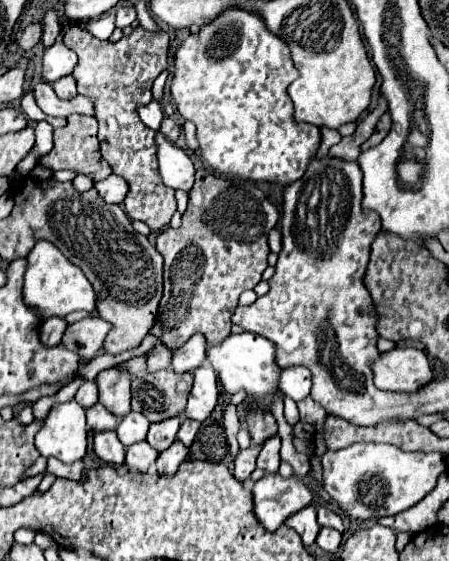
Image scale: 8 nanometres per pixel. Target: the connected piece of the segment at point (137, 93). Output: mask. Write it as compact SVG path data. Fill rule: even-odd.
M74 23L64 33L62 43L74 49L78 55L78 63L72 71L78 93L94 99L96 119L100 123L100 153L110 163L112 171L124 177L130 187L124 199L128 217L132 221L144 221L152 231L160 231L176 213L176 199L174 189L164 187L158 175L158 147L154 143L156 131L148 129L140 121L136 107L152 101L152 83L166 69L168 35L164 31L146 31L138 25L128 37L122 37L120 43L110 43L92 37Z

